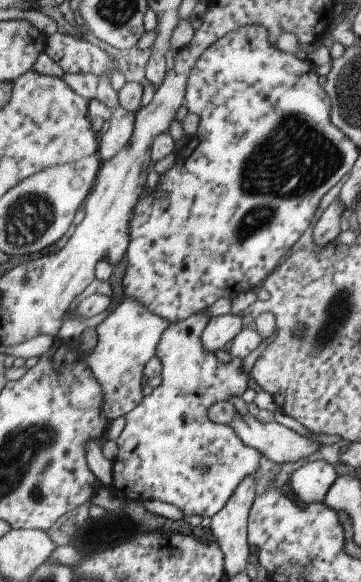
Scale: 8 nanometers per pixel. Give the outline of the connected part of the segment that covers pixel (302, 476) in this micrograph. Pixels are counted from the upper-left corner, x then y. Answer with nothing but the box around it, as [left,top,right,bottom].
[289,460,337,503]

